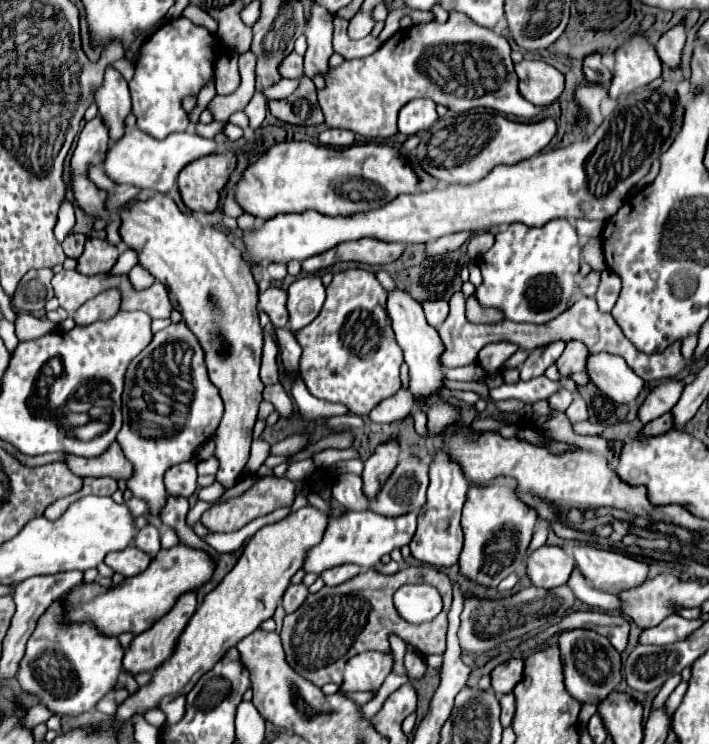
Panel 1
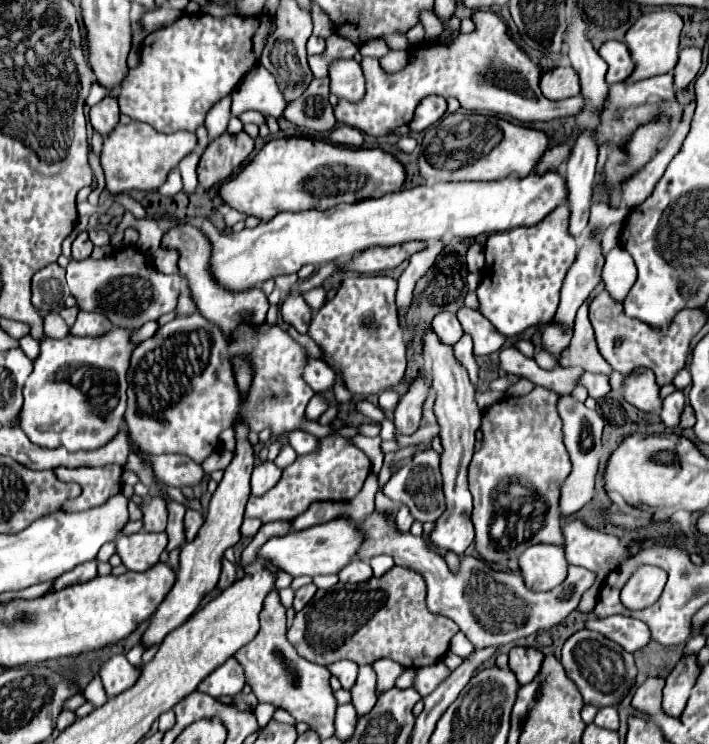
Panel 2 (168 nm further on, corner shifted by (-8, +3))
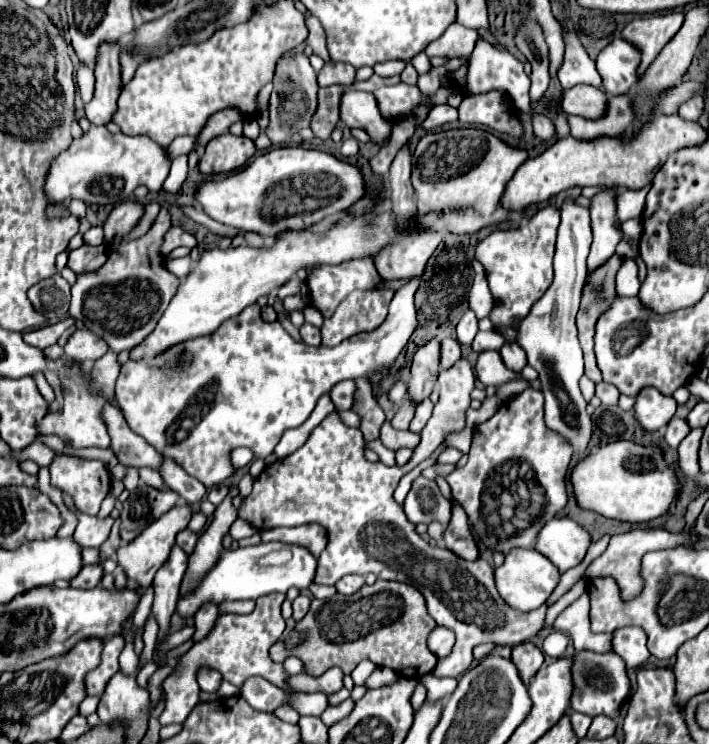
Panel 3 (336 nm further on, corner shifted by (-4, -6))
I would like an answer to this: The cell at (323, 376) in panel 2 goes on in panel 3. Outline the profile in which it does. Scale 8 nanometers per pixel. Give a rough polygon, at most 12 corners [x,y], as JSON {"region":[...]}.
{"region":[[340,381],[330,389],[338,411],[352,407],[354,381]]}

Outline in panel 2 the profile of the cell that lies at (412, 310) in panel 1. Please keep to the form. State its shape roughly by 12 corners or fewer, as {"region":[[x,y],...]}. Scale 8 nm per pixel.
{"region":[[432,330],[434,412],[446,512],[430,540],[458,556],[474,542],[466,470],[482,410],[452,346]]}

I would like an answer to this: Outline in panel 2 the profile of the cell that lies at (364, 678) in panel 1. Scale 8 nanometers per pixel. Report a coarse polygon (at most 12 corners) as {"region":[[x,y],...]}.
{"region":[[360,666],[350,688],[356,712],[368,714],[376,704],[376,674]]}

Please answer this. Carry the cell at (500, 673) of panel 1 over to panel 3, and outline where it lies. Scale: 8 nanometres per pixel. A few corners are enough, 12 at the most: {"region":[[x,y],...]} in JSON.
{"region":[[534,643],[512,649],[512,661],[520,679],[528,685],[544,663]]}

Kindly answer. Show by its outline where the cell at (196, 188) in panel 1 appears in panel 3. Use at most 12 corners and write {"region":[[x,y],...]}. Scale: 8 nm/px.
{"region":[[232,133],[214,137],[200,157],[200,173],[238,171],[254,143]]}

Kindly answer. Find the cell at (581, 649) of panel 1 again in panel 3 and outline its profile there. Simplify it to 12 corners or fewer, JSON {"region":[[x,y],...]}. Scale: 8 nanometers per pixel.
{"region":[[576,651],[572,709],[616,717],[630,695],[616,653]]}

